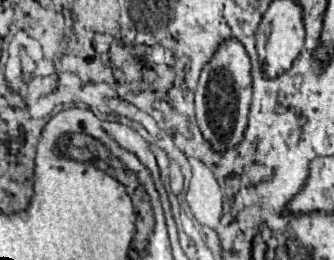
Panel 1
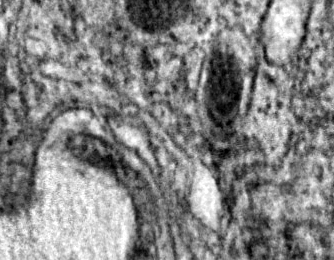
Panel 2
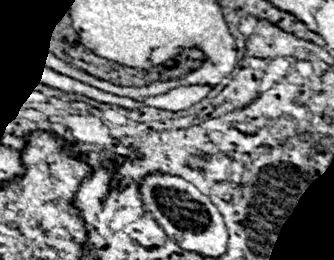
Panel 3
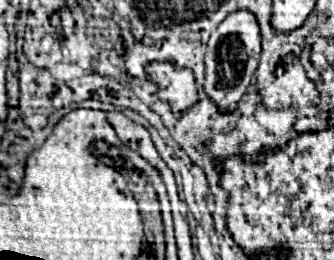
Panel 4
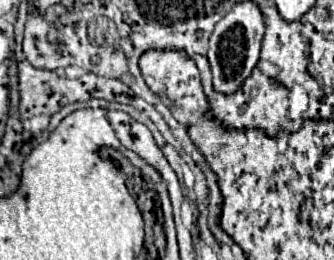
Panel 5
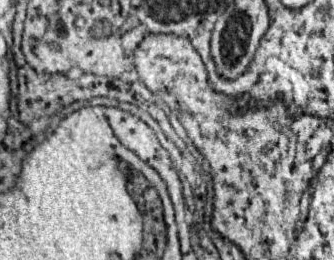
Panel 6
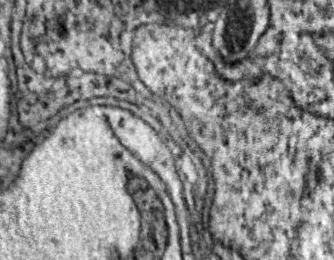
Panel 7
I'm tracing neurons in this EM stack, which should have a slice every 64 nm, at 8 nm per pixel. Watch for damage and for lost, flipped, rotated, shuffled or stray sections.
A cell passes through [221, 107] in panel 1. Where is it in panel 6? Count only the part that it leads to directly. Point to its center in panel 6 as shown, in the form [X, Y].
[237, 33]

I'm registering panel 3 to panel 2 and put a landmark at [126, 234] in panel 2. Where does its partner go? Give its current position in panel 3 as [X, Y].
[101, 40]

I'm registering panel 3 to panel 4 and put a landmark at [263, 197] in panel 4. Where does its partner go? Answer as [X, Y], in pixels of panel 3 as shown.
[59, 175]

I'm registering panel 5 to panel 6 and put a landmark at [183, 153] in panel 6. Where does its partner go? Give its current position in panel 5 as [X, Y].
[183, 153]

